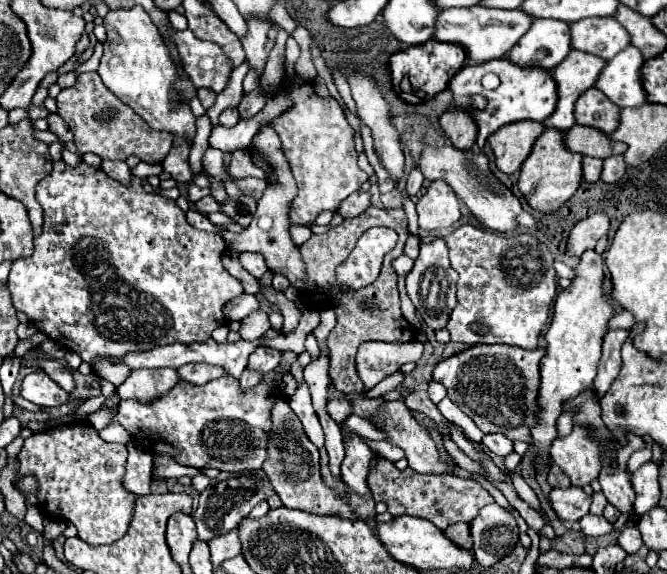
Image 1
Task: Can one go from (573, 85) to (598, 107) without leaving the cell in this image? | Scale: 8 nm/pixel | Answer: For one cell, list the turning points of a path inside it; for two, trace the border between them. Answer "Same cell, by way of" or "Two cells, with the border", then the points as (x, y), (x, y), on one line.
Two cells, with the border (576, 124), (574, 105), (584, 91), (594, 86)

